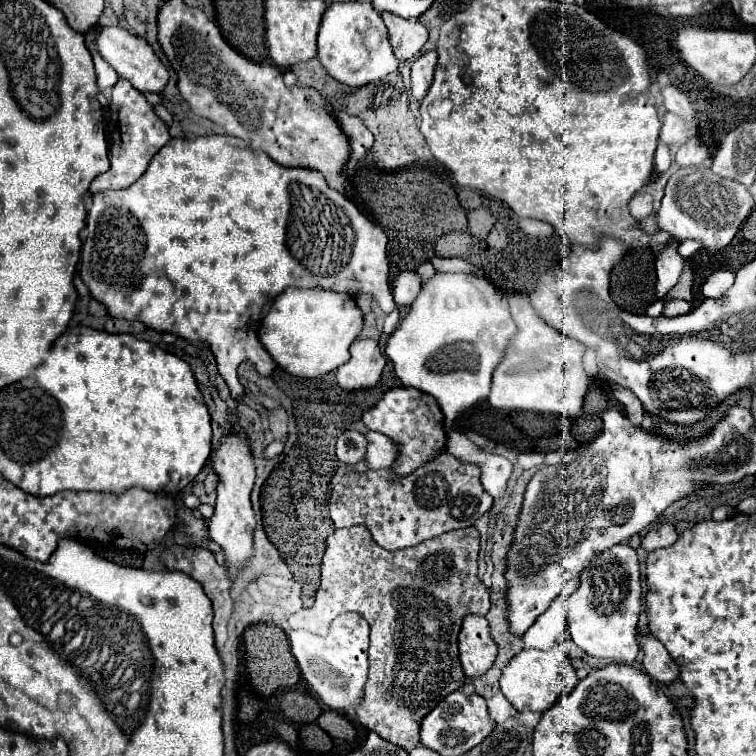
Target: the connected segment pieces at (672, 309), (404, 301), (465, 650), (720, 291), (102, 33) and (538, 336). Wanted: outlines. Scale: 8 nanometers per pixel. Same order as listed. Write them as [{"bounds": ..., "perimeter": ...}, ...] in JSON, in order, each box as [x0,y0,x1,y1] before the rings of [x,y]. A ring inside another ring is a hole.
[{"bounds":[663,300,691,316],"perimeter":[[[669,300],[669,302],[665,302],[663,316],[681,316],[681,314],[687,314],[689,310],[691,310],[689,302],[685,302],[685,300]]]},{"bounds":[393,272,421,306],"perimeter":[[[403,272],[395,286],[393,286],[393,296],[395,296],[395,302],[399,306],[411,306],[413,304],[413,298],[419,294],[421,290],[421,280],[415,272]]]},{"bounds":[459,614,497,678],"perimeter":[[[467,614],[459,632],[459,660],[469,678],[485,674],[497,654],[497,646],[489,636],[489,622],[483,616]]]},{"bounds":[702,270,735,298],"perimeter":[[[717,270],[702,285],[702,294],[705,298],[719,298],[727,292],[734,281],[735,273],[729,270]]]},{"bounds":[95,26,169,92],"perimeter":[[[103,26],[99,30],[99,34],[95,36],[95,46],[99,50],[99,54],[115,68],[115,72],[129,80],[137,90],[141,92],[161,92],[169,80],[169,72],[167,68],[159,62],[159,58],[153,54],[151,46],[139,38],[129,34],[127,30],[119,28],[119,26]]]},{"bounds":[487,296,589,416],"perimeter":[[[511,296],[509,306],[519,332],[493,374],[493,388],[487,398],[489,406],[495,410],[533,410],[577,416],[589,386],[589,376],[583,368],[583,354],[587,348],[579,340],[563,336],[563,332],[543,322],[527,302],[527,296]]]}]

